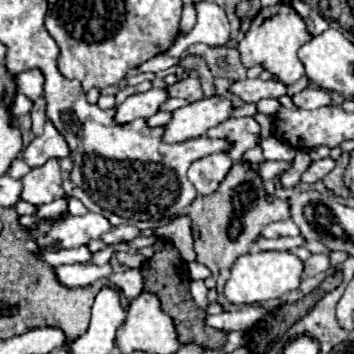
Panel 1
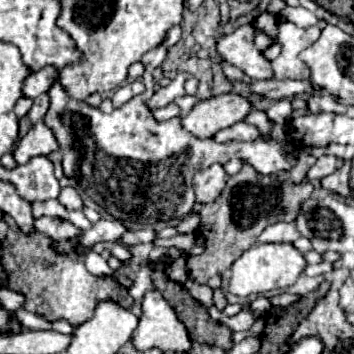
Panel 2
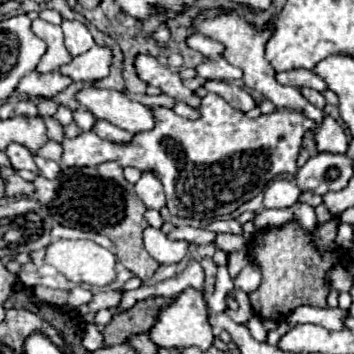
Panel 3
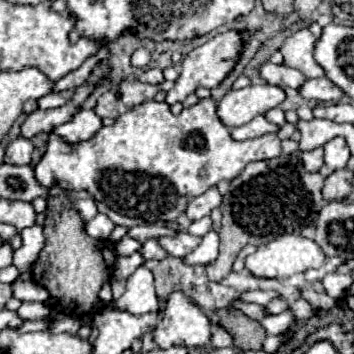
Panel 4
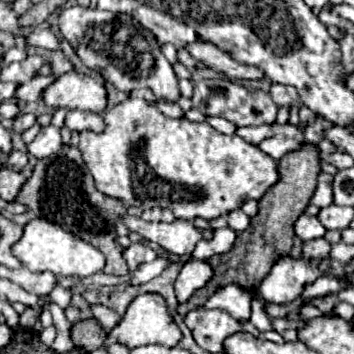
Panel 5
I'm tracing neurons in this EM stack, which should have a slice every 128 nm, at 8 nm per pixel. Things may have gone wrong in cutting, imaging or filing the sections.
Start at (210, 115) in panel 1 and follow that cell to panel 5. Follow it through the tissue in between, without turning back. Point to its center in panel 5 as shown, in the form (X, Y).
(70, 90)

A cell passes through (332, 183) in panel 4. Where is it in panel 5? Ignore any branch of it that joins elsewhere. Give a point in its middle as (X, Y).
(5, 182)

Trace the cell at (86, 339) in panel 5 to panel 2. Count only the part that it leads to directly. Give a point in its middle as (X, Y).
(201, 328)

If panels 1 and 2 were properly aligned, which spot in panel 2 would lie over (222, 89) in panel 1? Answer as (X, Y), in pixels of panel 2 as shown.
(220, 92)

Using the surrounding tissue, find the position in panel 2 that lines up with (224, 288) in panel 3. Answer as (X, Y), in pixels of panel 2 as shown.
(132, 290)

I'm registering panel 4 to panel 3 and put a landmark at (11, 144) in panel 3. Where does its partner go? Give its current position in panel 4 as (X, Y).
(339, 142)

